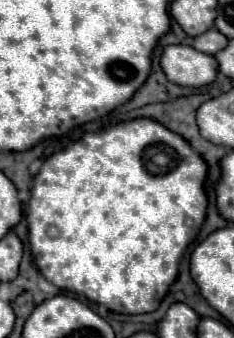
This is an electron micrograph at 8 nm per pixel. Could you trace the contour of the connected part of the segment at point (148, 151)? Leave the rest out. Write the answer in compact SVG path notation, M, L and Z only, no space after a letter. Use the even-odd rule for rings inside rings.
M143 117L135 121L118 123L96 133L84 133L83 137L75 141L71 147L66 147L63 151L44 159L41 171L33 179L27 223L29 223L29 245L31 245L35 265L39 267L43 277L53 285L57 285L59 289L85 295L89 301L101 303L115 313L139 315L139 313L155 311L177 277L181 255L191 245L191 241L195 239L195 235L199 233L205 221L205 209L207 209L207 193L203 187L205 179L207 179L207 163L203 161L203 157L197 151L193 151L191 145L179 133L167 129L155 119Z

